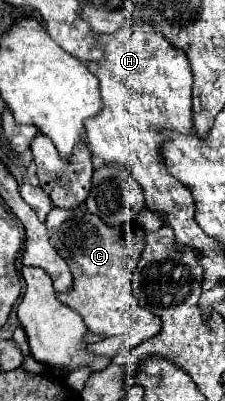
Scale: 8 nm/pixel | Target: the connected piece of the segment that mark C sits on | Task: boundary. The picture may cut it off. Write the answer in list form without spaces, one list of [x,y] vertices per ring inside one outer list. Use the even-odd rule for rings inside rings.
[[[86,205],[76,209],[54,207],[46,219],[50,241],[60,257],[70,265],[74,277],[74,289],[58,295],[58,299],[78,311],[86,327],[100,337],[122,337],[124,349],[134,349],[140,343],[160,333],[162,323],[156,315],[142,309],[130,289],[128,257],[122,247],[120,229],[104,225],[96,215],[88,213]]]

